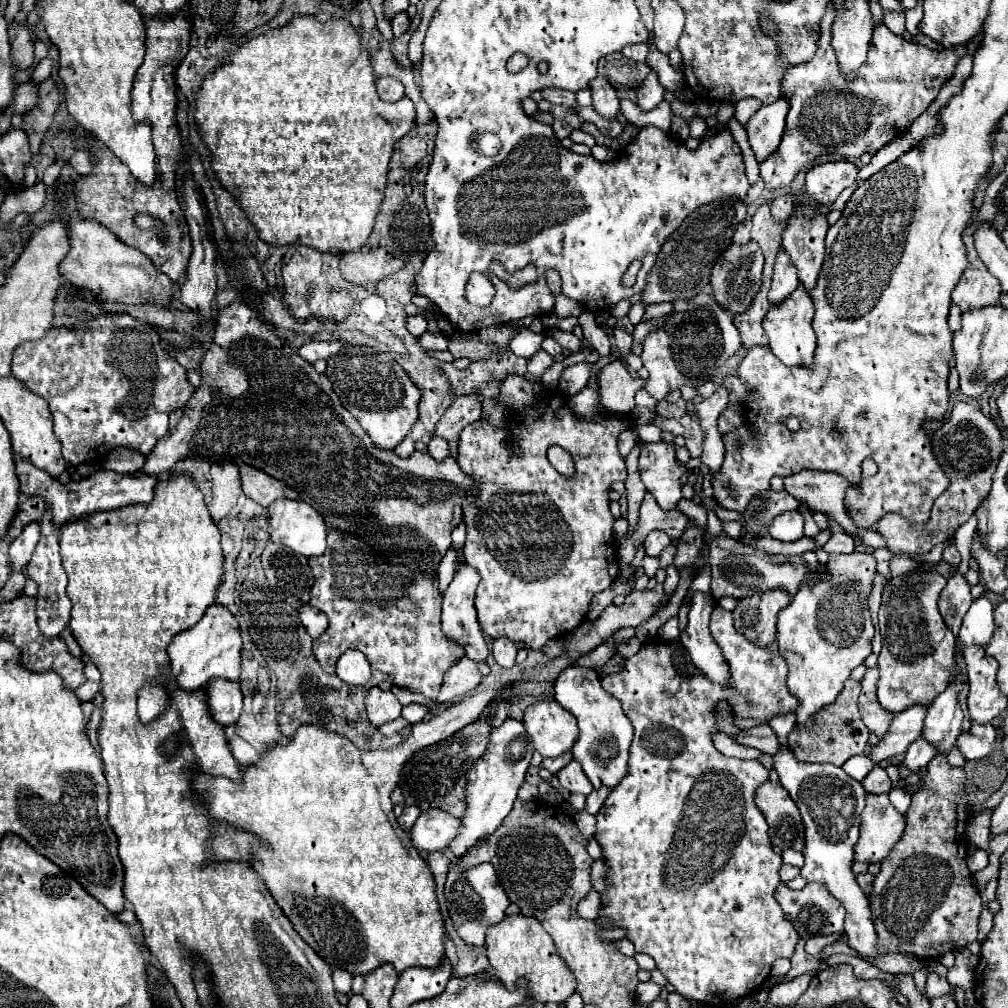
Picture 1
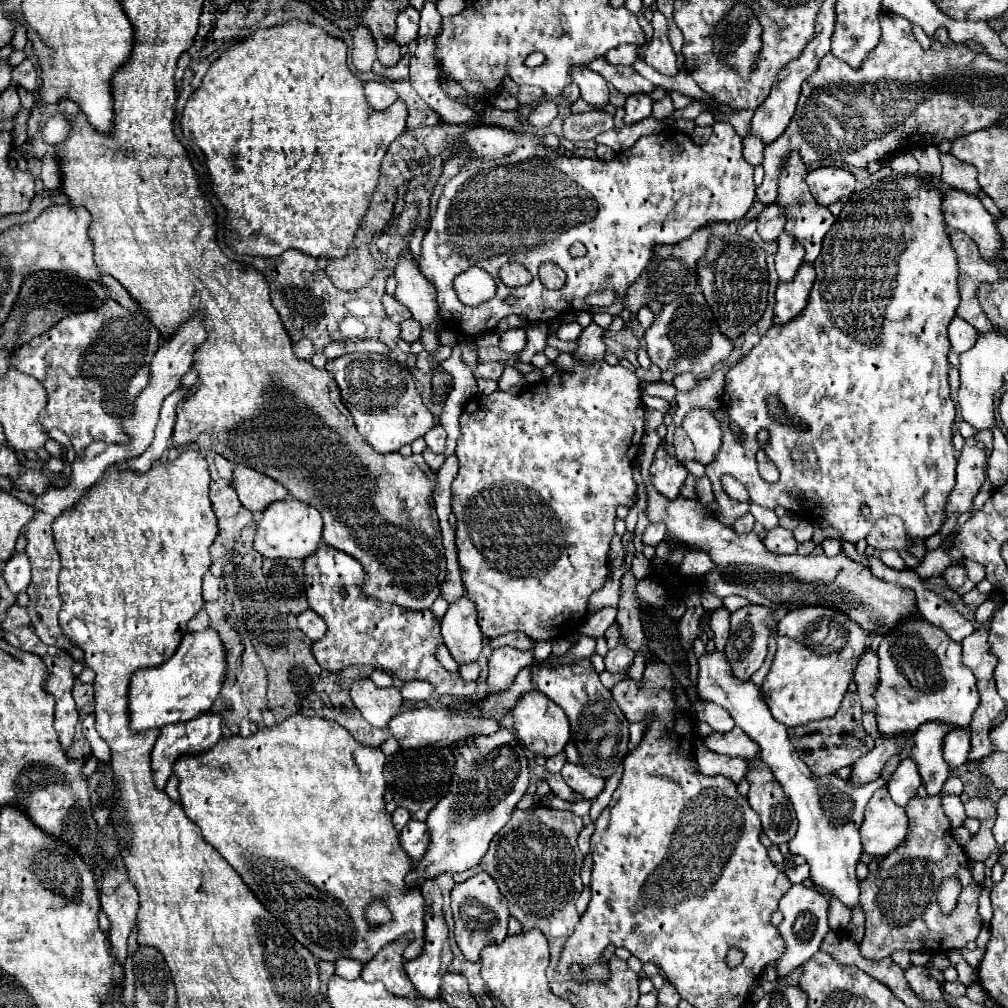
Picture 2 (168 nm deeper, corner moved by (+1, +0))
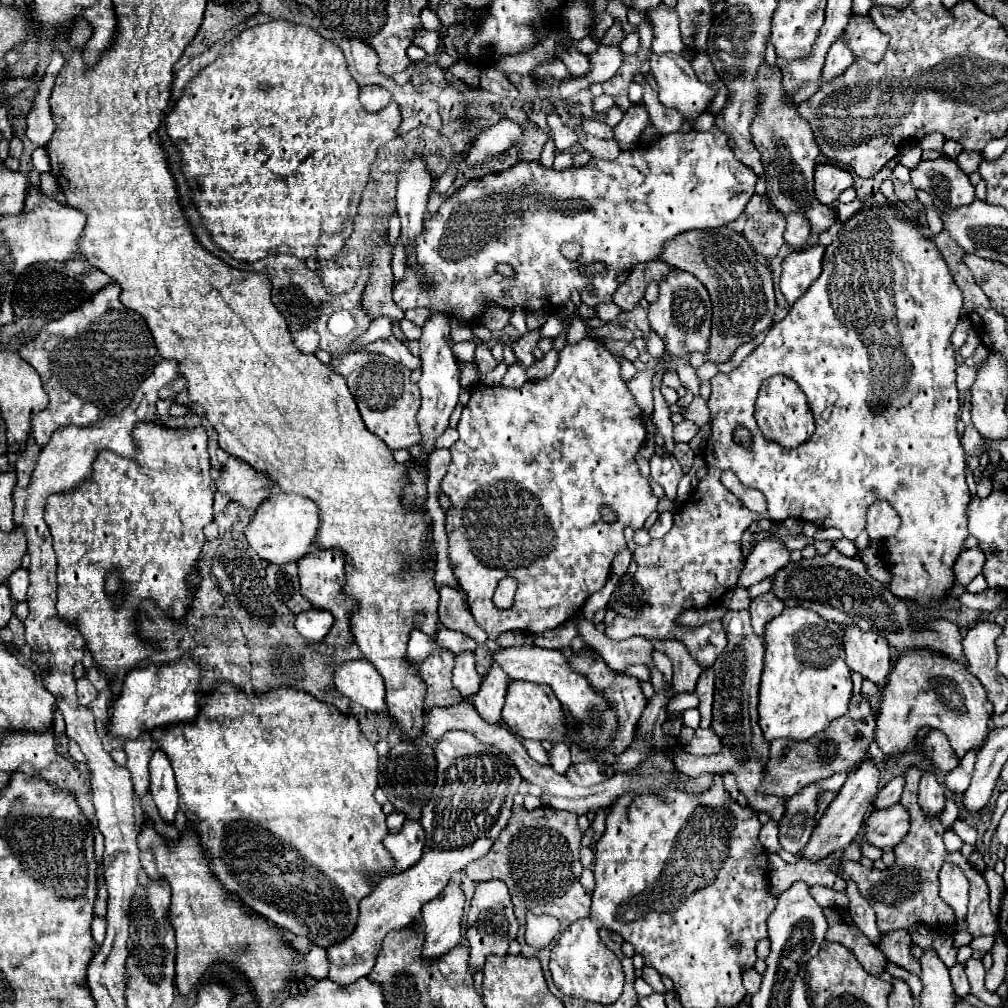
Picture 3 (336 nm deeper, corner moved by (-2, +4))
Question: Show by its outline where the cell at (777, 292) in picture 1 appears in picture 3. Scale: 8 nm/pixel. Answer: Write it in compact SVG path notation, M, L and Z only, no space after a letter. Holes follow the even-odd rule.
M800 214L786 216L786 232L784 232L786 244L804 248L808 236L810 236L810 224L806 216L800 216Z

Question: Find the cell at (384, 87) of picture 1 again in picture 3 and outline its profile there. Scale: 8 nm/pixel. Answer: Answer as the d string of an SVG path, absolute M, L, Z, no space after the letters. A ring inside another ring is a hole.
M364 86L360 88L360 102L368 112L380 112L392 100L392 94L380 86Z

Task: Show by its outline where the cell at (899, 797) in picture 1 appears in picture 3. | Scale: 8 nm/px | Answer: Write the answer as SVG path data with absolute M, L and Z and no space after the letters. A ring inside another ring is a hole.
M900 776L900 778L894 778L892 782L888 782L876 796L876 802L874 802L874 808L876 810L882 810L882 808L890 808L894 804L900 802L900 794L902 794L902 788L904 788L904 782L906 778Z

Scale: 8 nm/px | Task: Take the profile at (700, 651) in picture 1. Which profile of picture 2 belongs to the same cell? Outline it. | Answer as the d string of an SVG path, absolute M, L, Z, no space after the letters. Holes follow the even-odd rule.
M707 652L697 662L699 698L723 706L735 720L735 726L739 726L759 744L759 758L773 770L775 780L779 780L781 788L785 790L797 812L799 830L789 842L791 854L799 854L807 860L807 864L811 866L809 878L815 886L827 890L831 898L841 900L849 910L855 910L859 906L859 880L855 876L855 866L863 852L859 828L863 824L863 812L867 802L871 800L875 790L885 786L885 782L879 778L871 784L853 784L849 778L839 778L837 774L813 776L813 772L809 772L809 766L797 756L793 744L789 744L785 726L773 720L769 706L765 704L763 692L751 680L737 680L729 672L729 660L725 660L723 652Z

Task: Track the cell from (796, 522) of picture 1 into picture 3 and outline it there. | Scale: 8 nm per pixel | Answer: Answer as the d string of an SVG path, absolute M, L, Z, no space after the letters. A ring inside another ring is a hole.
M766 538L758 542L752 554L746 558L744 570L740 572L738 584L740 588L750 588L756 582L762 582L768 576L774 576L780 568L784 568L790 560L790 552L776 538Z

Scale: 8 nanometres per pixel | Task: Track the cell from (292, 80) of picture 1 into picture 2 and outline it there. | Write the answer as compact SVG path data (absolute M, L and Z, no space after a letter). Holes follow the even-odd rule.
M289 20L289 22L277 24L273 28L257 30L255 34L245 38L241 44L235 44L229 50L225 50L221 54L221 58L207 70L201 86L189 98L189 102L183 110L181 128L183 128L183 134L191 136L195 148L199 148L199 152L205 154L209 178L212 180L212 191L221 200L221 204L227 208L225 226L227 226L229 234L225 234L225 238L237 254L253 254L253 256L269 258L279 256L289 248L295 248L299 252L315 256L315 258L319 258L319 256L343 258L347 254L347 248L353 242L355 232L365 216L365 210L369 208L371 198L375 194L377 180L379 180L379 168L381 168L385 150L397 136L401 136L405 132L405 120L407 120L407 108L405 108L403 100L395 100L387 110L381 110L381 112L369 106L369 102L365 100L365 94L363 94L363 82L347 66L345 40L329 36L323 28L319 28L315 24L309 24L303 20Z

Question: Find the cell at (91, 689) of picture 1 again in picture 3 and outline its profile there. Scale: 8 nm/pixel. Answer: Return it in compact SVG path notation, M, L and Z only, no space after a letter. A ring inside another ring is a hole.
M80 678L78 680L78 700L82 706L88 706L94 698L96 698L96 688L92 686L92 682L88 678Z

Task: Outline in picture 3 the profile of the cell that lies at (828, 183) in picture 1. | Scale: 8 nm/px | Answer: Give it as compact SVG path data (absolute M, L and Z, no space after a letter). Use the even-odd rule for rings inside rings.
M818 164L814 180L816 180L816 186L814 186L816 198L828 206L832 202L836 202L840 192L850 188L854 182L850 172L838 168L838 166L830 166L830 164Z

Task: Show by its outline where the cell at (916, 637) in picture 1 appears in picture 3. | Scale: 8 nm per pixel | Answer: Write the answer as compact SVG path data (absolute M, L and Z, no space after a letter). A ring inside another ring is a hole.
M910 650L900 656L888 678L878 716L876 744L886 756L898 758L914 742L918 730L936 728L946 734L958 760L962 760L966 752L984 746L990 732L988 720L992 718L992 712L984 686L966 666L930 650Z

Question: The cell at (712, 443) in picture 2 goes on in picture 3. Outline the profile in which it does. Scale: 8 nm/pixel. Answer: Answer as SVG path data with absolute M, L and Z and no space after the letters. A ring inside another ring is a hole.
M683 420L673 428L673 439L675 443L689 443L690 440L697 434L699 427L692 421Z

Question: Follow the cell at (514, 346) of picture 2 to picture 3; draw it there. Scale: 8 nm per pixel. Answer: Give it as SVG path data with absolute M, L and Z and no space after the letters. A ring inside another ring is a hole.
M514 308L512 312L510 312L510 324L520 332L520 334L524 334L528 328L526 328L526 312L524 312L524 308Z

